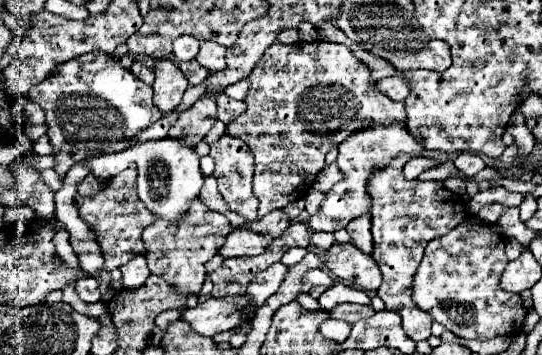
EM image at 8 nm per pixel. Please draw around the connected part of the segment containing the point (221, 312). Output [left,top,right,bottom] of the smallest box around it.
[181,296,245,336]

